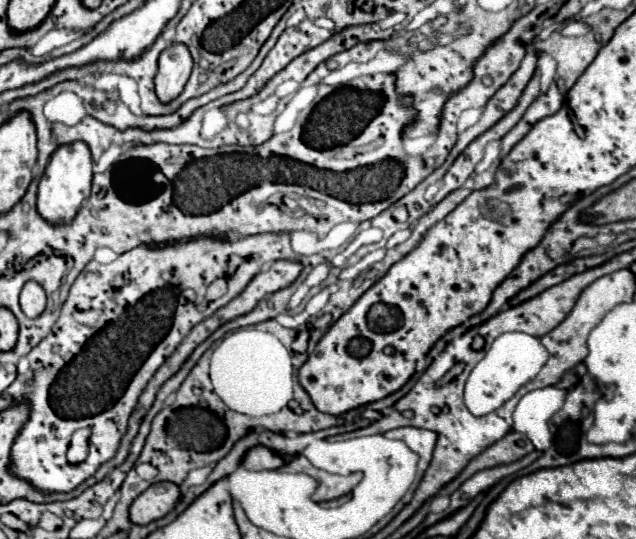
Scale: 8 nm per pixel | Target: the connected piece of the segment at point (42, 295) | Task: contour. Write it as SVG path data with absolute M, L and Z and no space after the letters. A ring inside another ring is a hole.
M34 280L26 282L22 292L20 292L20 306L22 306L22 312L26 316L32 316L32 318L40 316L44 312L44 308L46 308L46 292L44 292L44 288Z

